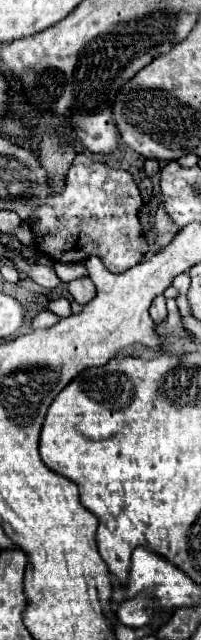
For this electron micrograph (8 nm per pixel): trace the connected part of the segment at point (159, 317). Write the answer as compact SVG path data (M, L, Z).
M157 296L151 304L151 318L155 324L161 324L165 322L167 318L167 308L165 308L165 296Z

